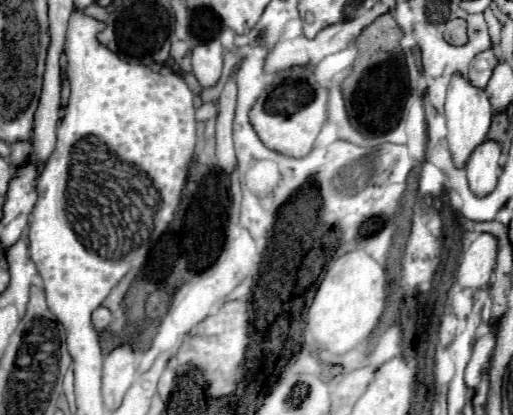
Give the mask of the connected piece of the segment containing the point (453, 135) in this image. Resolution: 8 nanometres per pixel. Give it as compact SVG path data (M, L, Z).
M457 75L453 77L449 91L447 91L447 103L445 103L445 117L447 117L447 143L451 149L451 159L457 169L463 169L469 161L471 153L487 139L487 131L491 125L491 103L483 89L477 89L469 83L469 79Z

